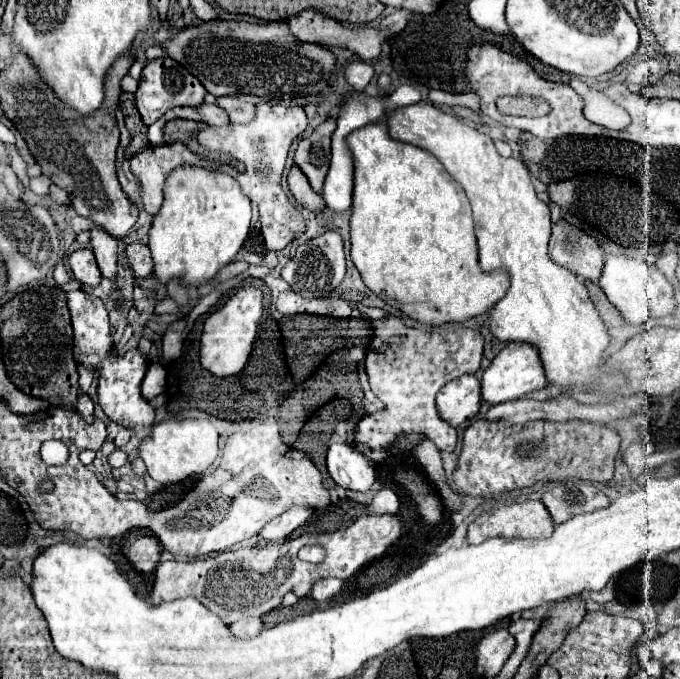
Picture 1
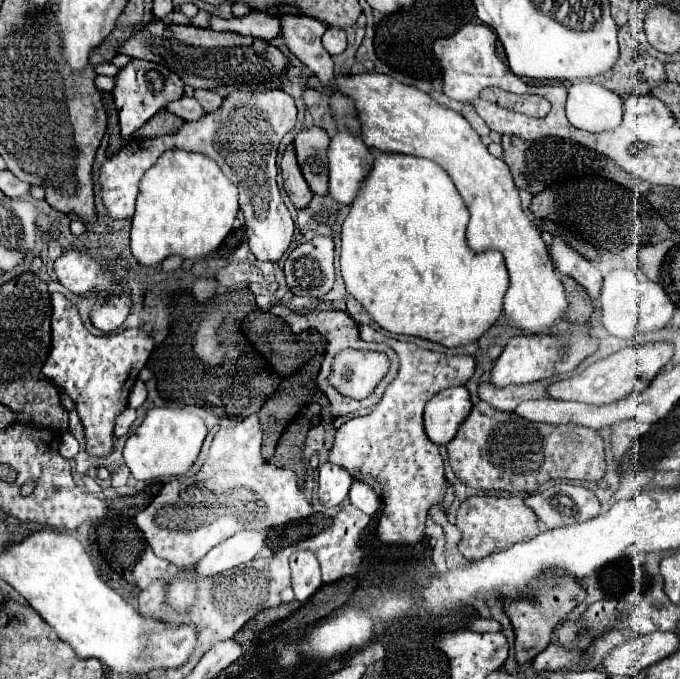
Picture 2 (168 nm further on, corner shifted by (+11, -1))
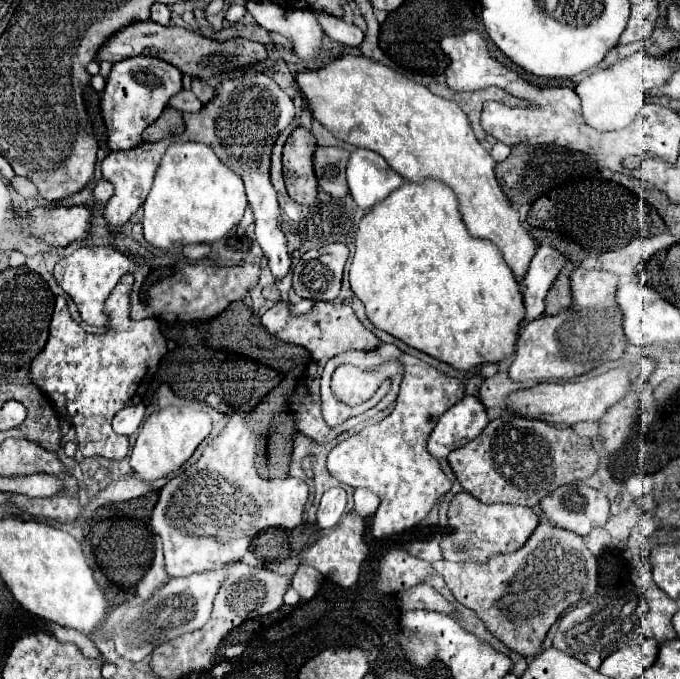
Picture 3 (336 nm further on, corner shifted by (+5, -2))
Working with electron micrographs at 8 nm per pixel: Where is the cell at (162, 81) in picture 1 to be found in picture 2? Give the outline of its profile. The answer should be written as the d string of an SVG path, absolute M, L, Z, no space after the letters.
M131 59L119 73L115 75L115 87L113 87L113 101L117 107L121 137L131 139L133 133L145 125L159 109L167 107L167 103L183 97L183 81L169 71L163 65L151 63L151 61L137 61Z

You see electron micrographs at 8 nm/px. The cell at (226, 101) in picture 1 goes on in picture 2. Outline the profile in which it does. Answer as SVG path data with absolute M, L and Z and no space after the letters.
M195 89L193 97L201 103L201 107L205 109L205 113L215 111L215 109L221 107L221 103L223 103L223 97L221 97L221 95L217 95L215 91L207 91L207 89Z

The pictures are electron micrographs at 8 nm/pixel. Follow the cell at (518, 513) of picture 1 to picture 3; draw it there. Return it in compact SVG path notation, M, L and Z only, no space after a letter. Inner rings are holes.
M461 492L451 500L449 506L449 534L443 536L441 548L453 562L483 562L491 554L515 552L539 526L539 516L527 506L515 504L483 504L469 492ZM463 548L463 550L459 550Z

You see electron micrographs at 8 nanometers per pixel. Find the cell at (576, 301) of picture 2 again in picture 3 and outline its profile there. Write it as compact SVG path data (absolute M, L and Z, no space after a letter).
M567 260L567 264L563 266L563 270L559 272L557 280L553 282L551 290L549 290L549 296L547 296L547 306L545 306L545 314L551 314L555 316L557 312L563 312L563 310L569 310L571 308L571 270L573 270L573 262Z

